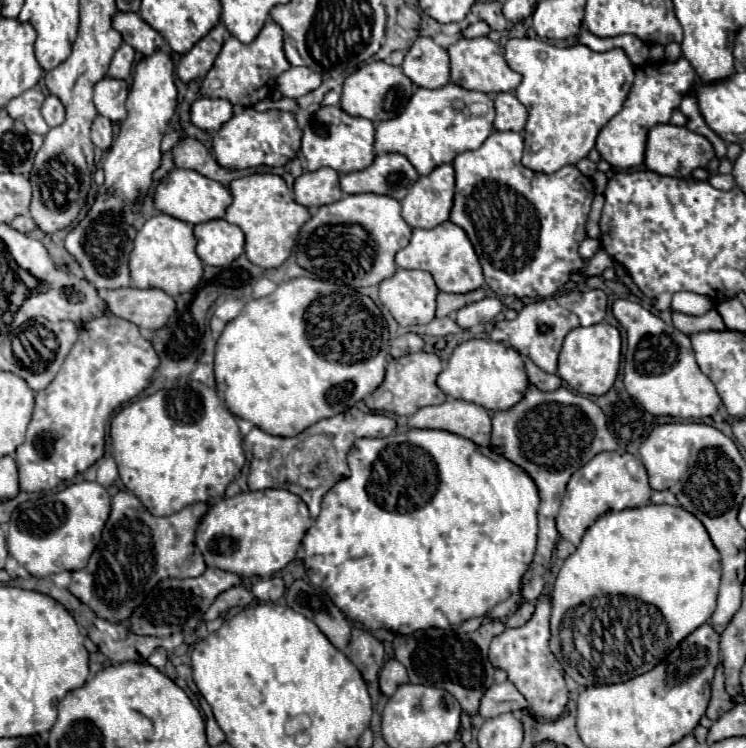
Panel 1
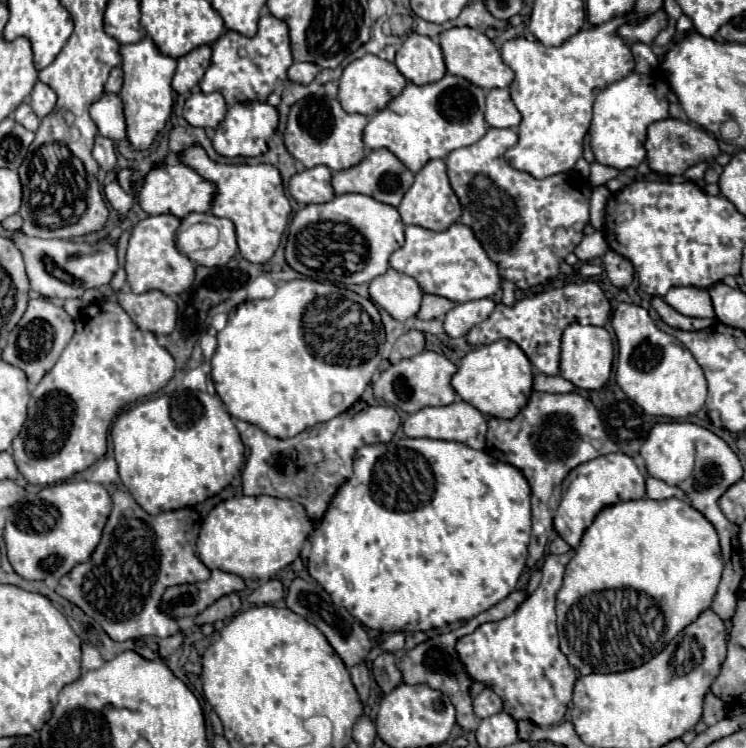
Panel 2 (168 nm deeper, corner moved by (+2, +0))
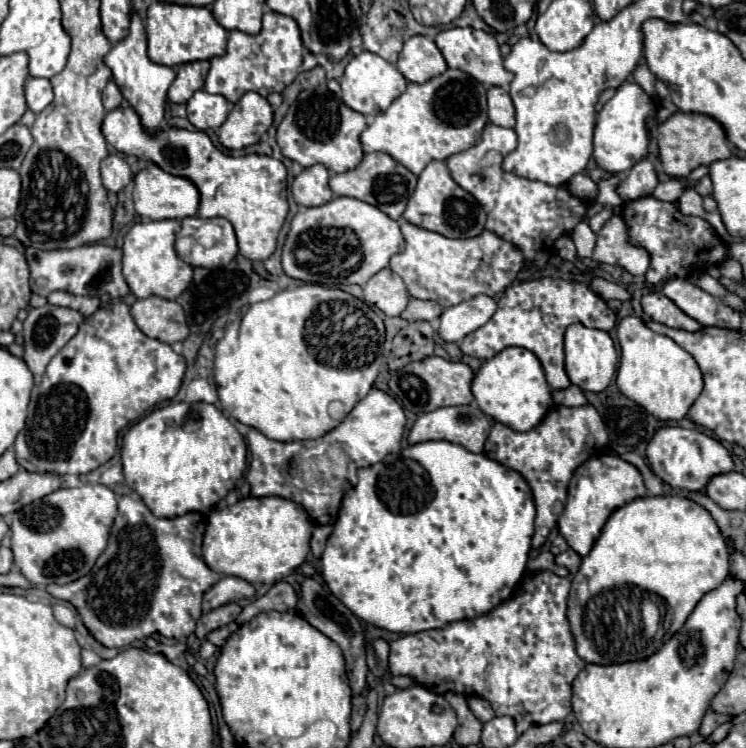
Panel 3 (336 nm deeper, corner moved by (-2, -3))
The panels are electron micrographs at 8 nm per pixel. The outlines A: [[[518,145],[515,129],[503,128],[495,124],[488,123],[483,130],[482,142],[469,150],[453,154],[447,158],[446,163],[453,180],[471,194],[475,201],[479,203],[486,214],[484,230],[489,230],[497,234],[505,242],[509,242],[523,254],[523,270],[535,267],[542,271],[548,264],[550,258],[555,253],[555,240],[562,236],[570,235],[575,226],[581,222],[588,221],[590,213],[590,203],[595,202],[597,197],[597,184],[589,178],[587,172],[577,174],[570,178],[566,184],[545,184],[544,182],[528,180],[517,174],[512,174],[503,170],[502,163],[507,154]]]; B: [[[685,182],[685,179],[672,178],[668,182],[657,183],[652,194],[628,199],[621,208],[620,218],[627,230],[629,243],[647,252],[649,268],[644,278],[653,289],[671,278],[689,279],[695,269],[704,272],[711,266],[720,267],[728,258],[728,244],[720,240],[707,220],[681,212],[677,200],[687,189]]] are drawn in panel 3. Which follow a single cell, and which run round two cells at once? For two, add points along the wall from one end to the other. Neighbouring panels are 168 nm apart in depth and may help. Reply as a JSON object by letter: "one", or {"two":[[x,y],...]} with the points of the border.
{"A":{"two":[[566,184],[566,187],[572,193],[590,202]]},"B":{"two":[[651,194],[666,201],[676,201]]}}

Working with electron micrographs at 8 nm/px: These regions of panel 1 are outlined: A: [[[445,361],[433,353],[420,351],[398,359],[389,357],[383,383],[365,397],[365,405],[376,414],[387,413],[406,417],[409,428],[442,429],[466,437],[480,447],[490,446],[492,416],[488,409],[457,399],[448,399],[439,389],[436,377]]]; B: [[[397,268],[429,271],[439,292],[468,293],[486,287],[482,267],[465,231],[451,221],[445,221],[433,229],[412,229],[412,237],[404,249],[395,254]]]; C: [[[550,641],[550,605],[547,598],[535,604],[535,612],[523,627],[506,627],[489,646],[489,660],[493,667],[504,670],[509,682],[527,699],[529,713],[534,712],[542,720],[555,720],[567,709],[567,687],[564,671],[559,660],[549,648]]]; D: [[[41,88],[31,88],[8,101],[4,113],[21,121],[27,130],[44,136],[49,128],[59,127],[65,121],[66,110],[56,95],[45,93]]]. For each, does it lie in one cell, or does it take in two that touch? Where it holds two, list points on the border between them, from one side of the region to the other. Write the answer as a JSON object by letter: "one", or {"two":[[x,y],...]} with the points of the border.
{"A":{"two":[[446,399],[439,404],[421,406],[406,418]]},"B":"one","C":"one","D":{"two":[[47,94],[42,100],[40,115],[50,127]]}}

